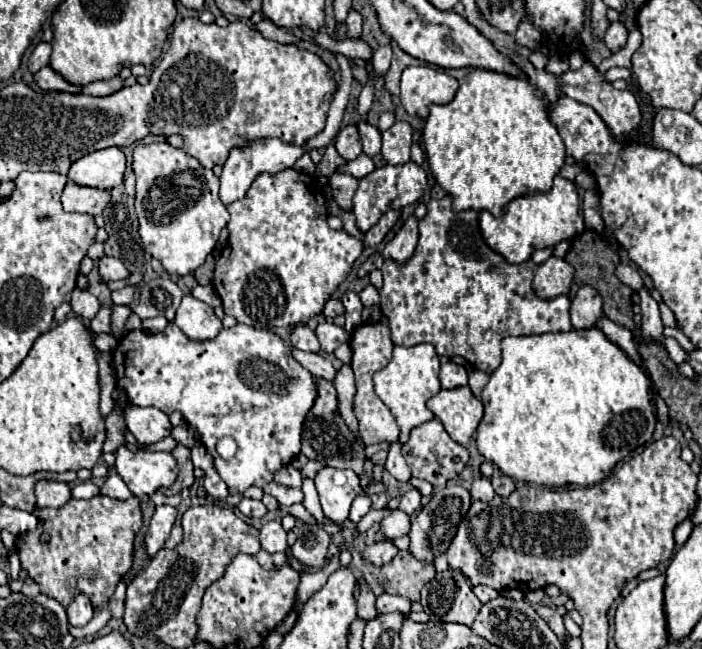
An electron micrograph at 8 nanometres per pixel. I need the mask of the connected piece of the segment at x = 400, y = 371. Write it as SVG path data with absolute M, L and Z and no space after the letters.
M416 344L416 346L394 346L392 360L374 374L374 390L380 396L380 400L390 408L394 414L398 426L400 426L400 444L408 442L410 430L432 420L434 414L426 408L428 398L436 396L440 392L438 382L438 370L440 360L432 344Z

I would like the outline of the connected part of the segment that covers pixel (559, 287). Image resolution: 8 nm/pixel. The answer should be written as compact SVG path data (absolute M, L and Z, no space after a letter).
M550 256L544 264L540 264L534 272L532 288L542 300L552 300L556 296L568 294L574 278L574 268L556 256Z

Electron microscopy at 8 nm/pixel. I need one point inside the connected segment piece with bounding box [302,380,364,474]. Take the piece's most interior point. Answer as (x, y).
(326, 438)

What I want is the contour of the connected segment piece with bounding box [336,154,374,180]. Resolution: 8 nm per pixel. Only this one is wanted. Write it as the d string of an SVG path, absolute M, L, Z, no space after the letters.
M360 154L356 160L346 162L346 164L342 164L342 166L336 168L336 172L350 174L350 176L354 176L354 178L358 178L358 180L364 178L364 176L368 176L372 170L374 170L374 162L372 162L372 158L366 156L366 154Z

